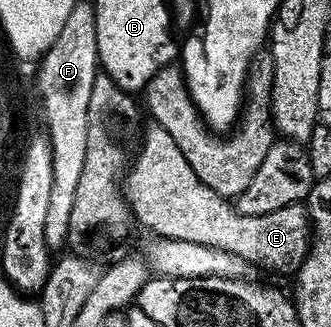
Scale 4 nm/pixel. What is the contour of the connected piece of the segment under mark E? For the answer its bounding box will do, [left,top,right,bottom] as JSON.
[125,123,313,274]

